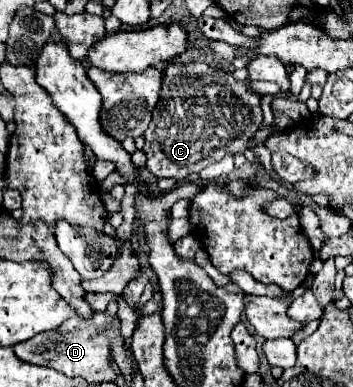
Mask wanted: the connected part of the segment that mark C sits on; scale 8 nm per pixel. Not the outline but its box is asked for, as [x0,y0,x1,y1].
[143,62,263,180]

